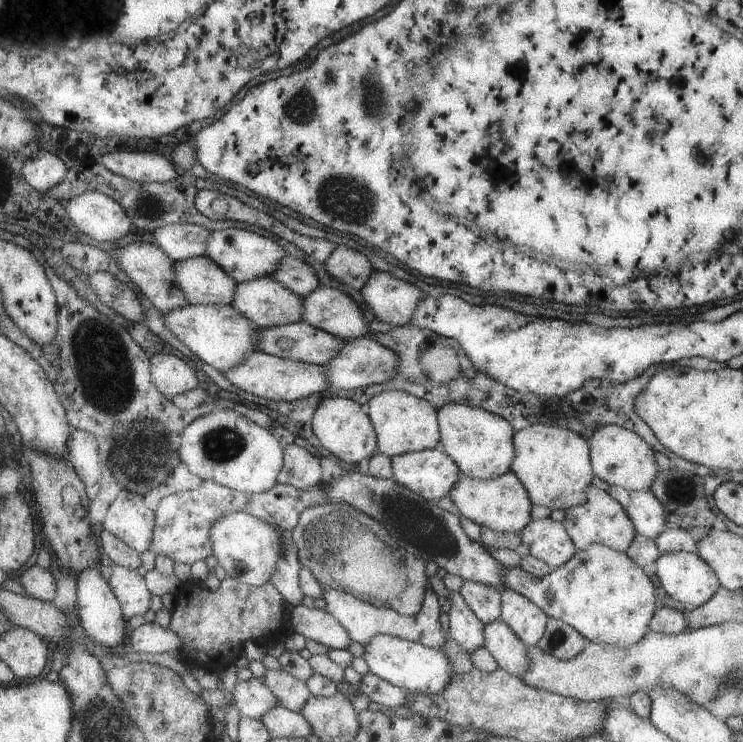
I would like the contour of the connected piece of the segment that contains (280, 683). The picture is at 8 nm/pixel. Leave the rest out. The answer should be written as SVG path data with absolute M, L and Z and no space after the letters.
M269 669L260 679L267 684L267 688L271 688L271 692L277 696L279 704L285 705L289 710L301 713L303 706L312 696L311 690L305 682L281 669Z

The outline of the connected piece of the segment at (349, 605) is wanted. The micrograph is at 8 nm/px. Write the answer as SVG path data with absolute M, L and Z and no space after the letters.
M429 577L427 578L427 587L421 610L419 610L417 615L411 617L400 615L398 611L388 608L373 606L371 603L366 603L356 595L351 594L350 591L325 587L323 599L326 602L326 610L343 624L347 632L352 636L352 639L357 644L361 644L361 646L367 644L372 637L378 636L379 634L391 635L393 638L397 637L408 640L409 642L416 642L431 649L439 649L445 644L445 634L443 634L441 624L437 620L439 612L441 612L439 609L441 601L431 589Z

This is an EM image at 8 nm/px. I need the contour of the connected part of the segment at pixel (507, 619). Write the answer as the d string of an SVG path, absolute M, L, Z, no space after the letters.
M504 589L500 593L500 619L528 647L541 638L548 616L528 598Z

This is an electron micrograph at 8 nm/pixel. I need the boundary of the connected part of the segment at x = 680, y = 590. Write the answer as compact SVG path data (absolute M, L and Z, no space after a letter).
M671 551L655 559L655 574L666 594L683 604L701 606L720 587L710 566L696 553Z

